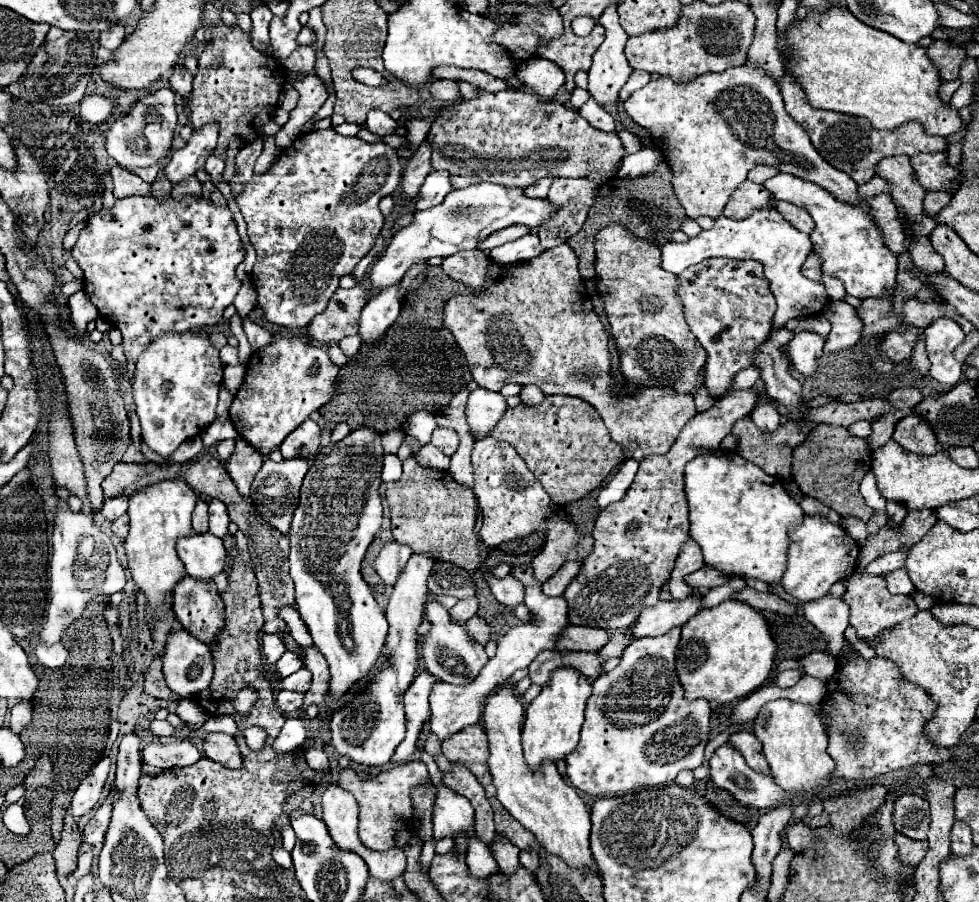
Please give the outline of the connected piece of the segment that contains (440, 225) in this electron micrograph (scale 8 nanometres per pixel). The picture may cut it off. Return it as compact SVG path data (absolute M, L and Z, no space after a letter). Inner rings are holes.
M444 170L430 172L430 176L420 188L418 202L416 202L418 210L414 212L414 220L398 234L394 234L388 248L376 258L376 262L368 272L370 290L374 294L398 284L406 274L406 270L416 262L424 262L434 256L446 258L460 250L474 250L492 232L500 228L506 228L510 224L542 226L542 222L552 220L558 212L558 208L550 200L529 198L522 188L506 188L492 182L480 182L462 190L452 190L452 192L448 190L452 190L448 172Z

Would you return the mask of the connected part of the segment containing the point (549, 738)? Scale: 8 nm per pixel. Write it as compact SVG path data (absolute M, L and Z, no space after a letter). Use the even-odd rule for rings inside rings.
M558 668L552 672L552 680L542 688L540 696L532 700L524 716L522 746L526 764L532 770L540 770L546 760L566 760L578 746L580 728L584 722L584 704L590 696L590 682L574 668Z

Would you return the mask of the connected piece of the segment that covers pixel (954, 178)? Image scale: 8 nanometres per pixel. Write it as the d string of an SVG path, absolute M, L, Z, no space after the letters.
M934 152L934 154L918 154L912 156L912 168L914 168L914 180L926 190L926 192L944 192L944 190L956 190L958 188L958 176L960 172L946 162L946 152Z

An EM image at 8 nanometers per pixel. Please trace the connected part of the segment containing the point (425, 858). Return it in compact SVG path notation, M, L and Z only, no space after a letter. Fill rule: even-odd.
M432 838L432 840L428 840L428 842L424 842L422 856L420 856L420 858L422 858L420 862L424 864L424 870L428 870L428 864L432 862L432 858L434 858L434 854L436 854L436 852L434 852L434 846L436 846L436 840L434 840L434 838Z

